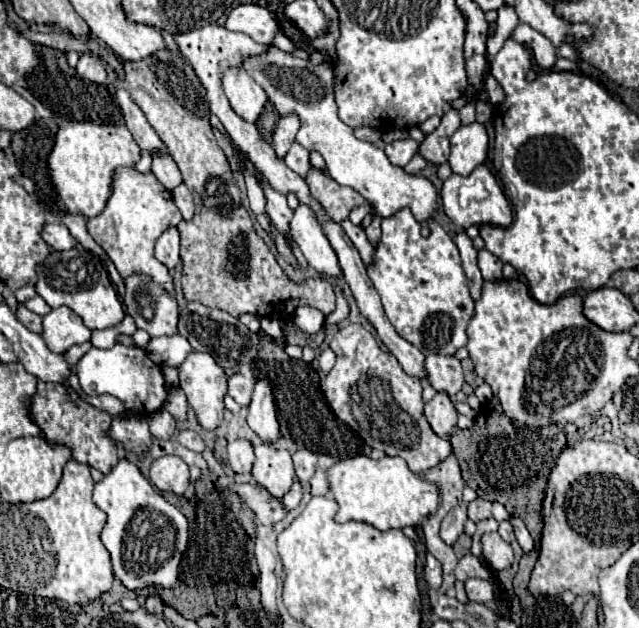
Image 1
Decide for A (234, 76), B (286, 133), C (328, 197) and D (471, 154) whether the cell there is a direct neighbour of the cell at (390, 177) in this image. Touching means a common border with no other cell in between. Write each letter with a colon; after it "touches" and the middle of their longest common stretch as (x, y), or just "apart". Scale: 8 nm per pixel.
A: touches (256, 83)
B: touches (298, 120)
C: touches (347, 186)
D: apart

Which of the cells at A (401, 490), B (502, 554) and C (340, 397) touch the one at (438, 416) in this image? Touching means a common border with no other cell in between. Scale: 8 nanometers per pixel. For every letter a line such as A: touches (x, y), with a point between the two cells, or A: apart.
A: apart
B: apart
C: touches (429, 424)

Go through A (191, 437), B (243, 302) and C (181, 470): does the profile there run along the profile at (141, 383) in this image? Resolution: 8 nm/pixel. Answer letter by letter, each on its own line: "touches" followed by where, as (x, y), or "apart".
A: apart
B: apart
C: apart

